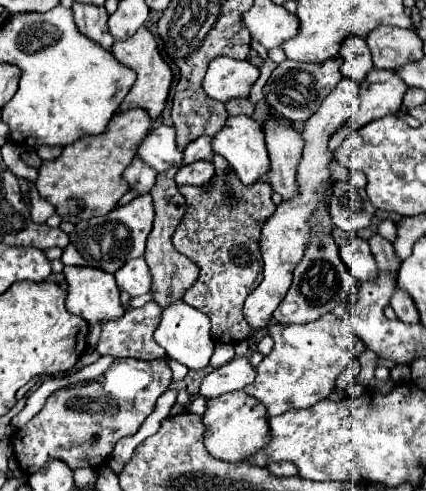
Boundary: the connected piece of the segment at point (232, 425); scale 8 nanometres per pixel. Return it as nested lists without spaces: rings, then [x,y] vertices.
[[[244,391],[224,393],[220,397],[208,399],[208,409],[202,419],[206,421],[204,445],[210,451],[210,455],[218,457],[220,461],[228,461],[228,463],[246,461],[260,449],[264,449],[272,439],[266,407],[262,405],[262,401],[250,397]]]

